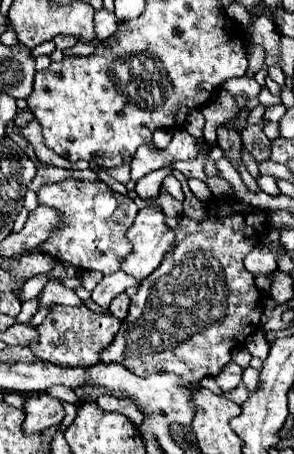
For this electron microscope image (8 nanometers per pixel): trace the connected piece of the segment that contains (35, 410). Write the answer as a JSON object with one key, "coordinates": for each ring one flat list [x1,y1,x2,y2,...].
{"coordinates":[[33,393,25,401,27,403,23,405,23,411,25,411,23,431,27,435,37,435,47,427,59,425,65,417,61,401,55,397,49,397,47,393]]}

